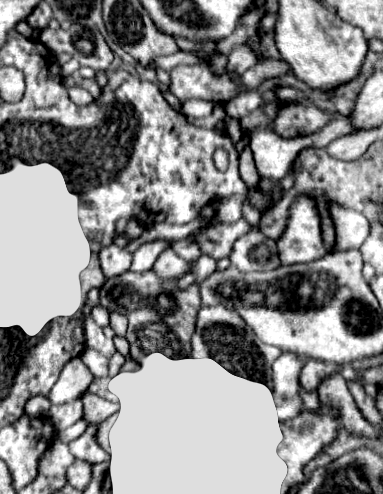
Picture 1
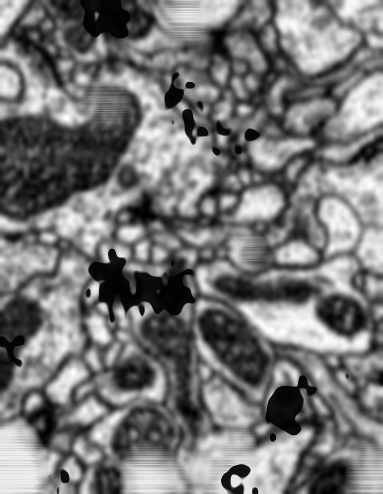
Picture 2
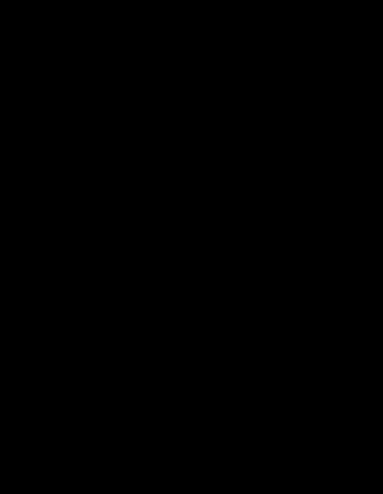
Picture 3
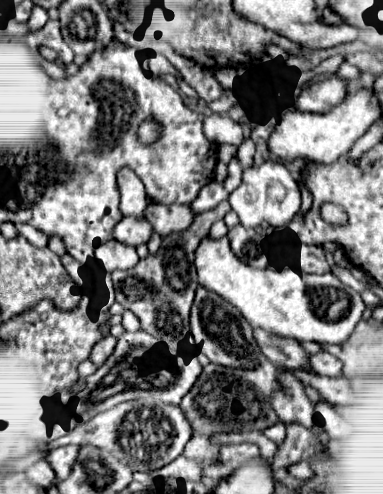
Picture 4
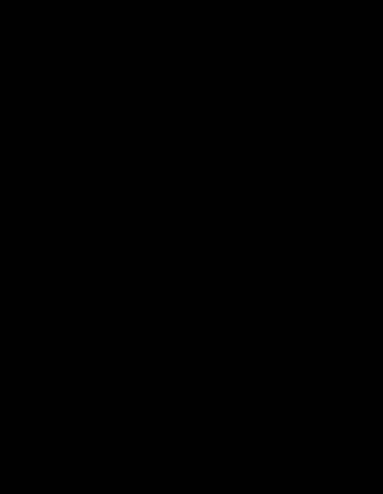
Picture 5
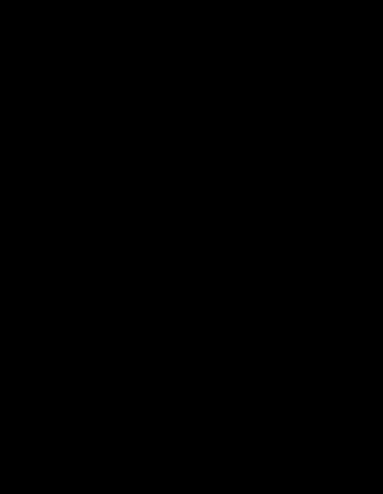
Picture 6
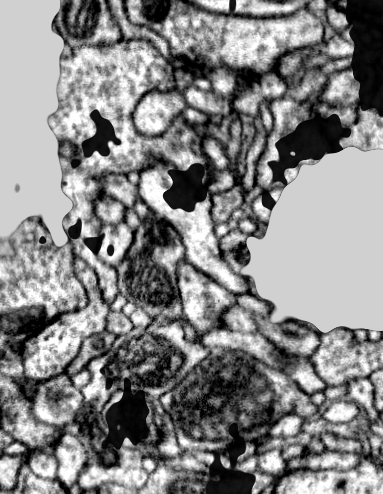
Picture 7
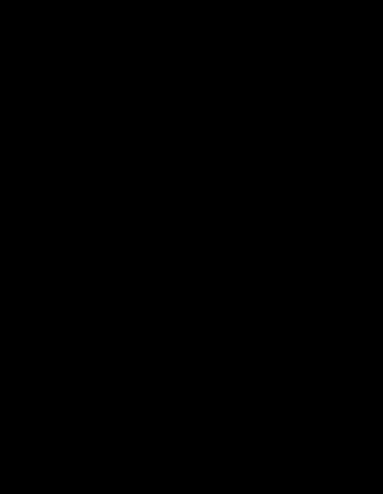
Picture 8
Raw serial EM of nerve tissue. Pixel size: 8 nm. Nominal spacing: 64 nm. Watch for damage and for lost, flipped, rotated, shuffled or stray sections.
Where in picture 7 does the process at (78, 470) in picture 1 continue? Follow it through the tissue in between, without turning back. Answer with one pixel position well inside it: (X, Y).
(44, 465)

